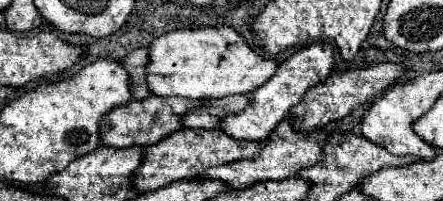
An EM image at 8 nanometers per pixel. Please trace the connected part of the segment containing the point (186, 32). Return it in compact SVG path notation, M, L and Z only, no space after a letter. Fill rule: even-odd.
M233 27L177 29L169 31L149 45L149 61L145 67L147 89L159 97L225 97L235 93L251 93L261 87L273 73L277 63L255 53Z

